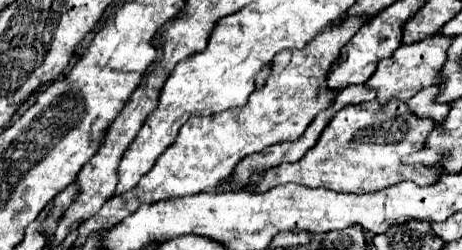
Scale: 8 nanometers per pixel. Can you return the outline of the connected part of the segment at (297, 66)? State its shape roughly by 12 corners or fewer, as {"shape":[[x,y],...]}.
{"shape":[[365,19],[281,51],[247,105],[191,117],[131,191],[79,229],[105,231],[299,139],[333,103],[325,77]]}

